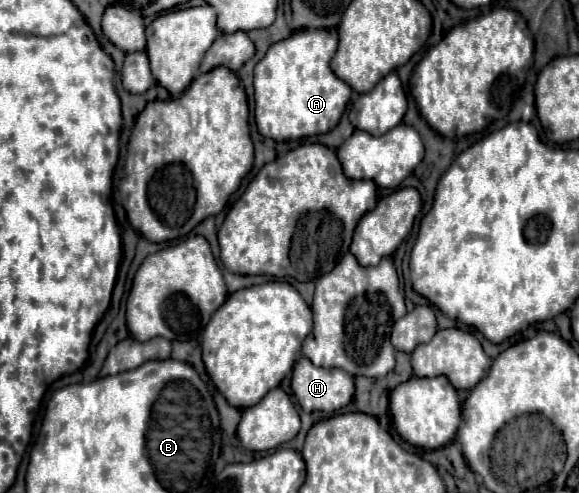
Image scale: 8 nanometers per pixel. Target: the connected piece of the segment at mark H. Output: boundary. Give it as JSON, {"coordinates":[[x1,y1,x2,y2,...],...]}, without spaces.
{"coordinates":[[299,358,293,366,291,390,305,412,337,412,353,400,353,376,339,368,313,366,309,358]]}

